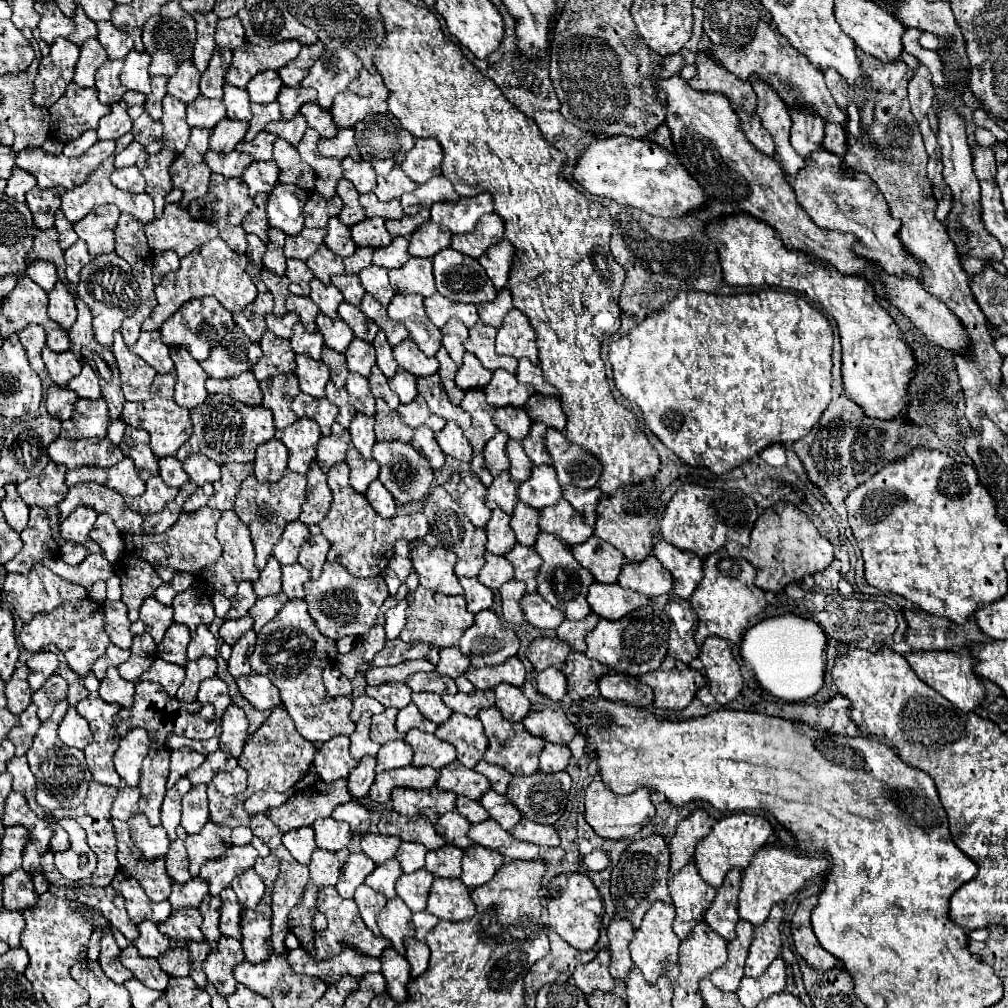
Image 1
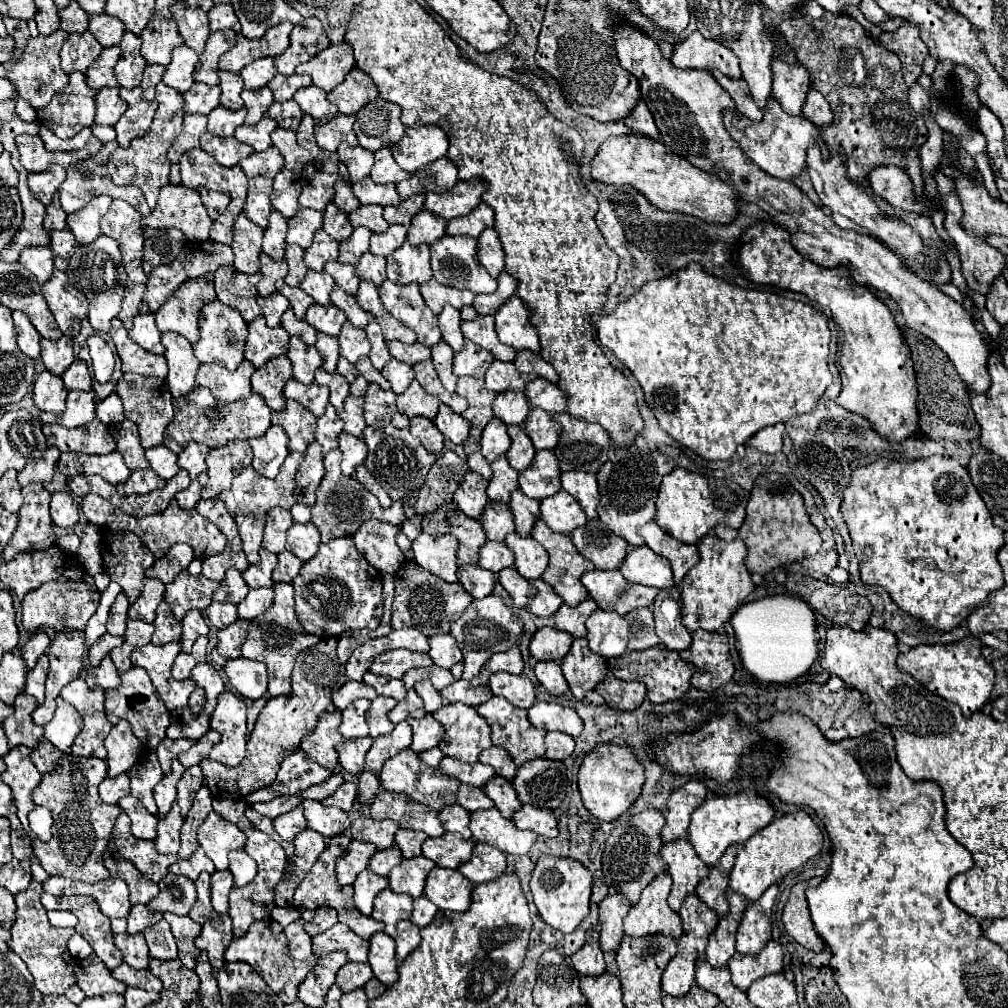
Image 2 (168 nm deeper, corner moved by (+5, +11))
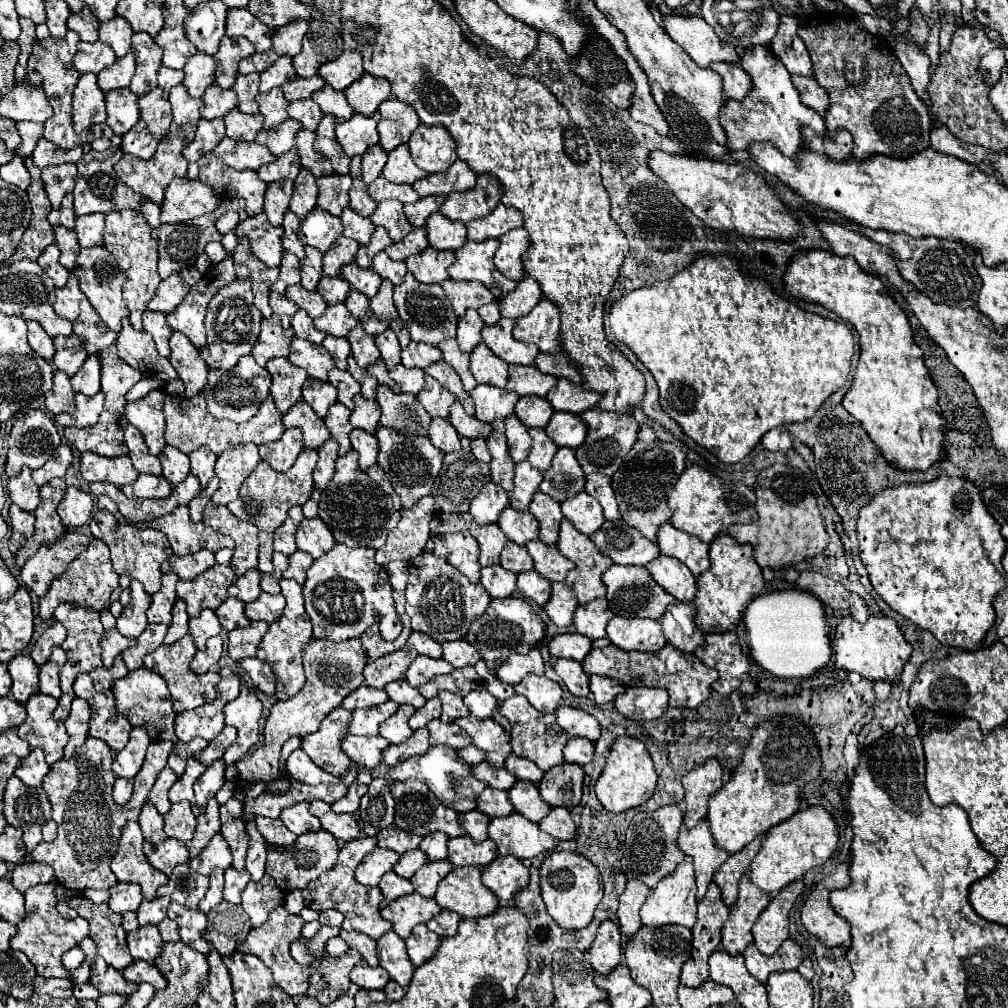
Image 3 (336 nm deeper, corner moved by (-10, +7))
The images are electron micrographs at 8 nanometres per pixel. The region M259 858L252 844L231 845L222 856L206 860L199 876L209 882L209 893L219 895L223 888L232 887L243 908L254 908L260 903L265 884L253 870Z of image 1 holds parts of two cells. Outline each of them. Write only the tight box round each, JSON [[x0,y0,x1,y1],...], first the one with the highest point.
[[199,844,259,895],[231,868,265,908]]

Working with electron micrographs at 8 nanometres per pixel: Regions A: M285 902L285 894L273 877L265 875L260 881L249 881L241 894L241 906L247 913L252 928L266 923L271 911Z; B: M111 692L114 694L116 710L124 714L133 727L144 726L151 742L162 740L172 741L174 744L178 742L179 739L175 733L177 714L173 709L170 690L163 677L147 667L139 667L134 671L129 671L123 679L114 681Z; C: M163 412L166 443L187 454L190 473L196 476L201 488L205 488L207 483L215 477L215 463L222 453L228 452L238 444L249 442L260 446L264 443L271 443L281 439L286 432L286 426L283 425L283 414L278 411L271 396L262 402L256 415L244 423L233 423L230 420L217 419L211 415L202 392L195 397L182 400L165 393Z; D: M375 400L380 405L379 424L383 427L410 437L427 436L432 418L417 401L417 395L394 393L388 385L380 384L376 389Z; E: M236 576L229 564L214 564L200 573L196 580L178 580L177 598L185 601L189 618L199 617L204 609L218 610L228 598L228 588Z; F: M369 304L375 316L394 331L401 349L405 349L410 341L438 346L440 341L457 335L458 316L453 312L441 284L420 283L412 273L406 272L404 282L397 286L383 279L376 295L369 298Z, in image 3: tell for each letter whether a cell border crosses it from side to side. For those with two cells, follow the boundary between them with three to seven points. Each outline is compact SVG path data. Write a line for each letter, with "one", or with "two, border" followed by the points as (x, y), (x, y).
A: one
B: one
C: two, border (187, 454), (204, 445), (217, 456)
D: one
E: one
F: two, border (395, 286), (392, 289), (392, 301), (395, 311), (407, 329), (411, 340)

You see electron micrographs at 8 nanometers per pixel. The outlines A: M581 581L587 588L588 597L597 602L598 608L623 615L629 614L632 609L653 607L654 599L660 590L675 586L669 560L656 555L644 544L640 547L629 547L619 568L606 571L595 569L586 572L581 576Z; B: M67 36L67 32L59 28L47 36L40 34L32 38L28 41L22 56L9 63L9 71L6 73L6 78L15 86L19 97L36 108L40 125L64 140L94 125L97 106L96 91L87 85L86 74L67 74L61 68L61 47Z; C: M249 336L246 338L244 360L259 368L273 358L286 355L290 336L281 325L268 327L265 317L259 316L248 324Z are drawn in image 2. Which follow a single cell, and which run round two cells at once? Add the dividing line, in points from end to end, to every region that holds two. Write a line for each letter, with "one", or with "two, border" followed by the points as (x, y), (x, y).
A: two, border (618, 568), (629, 581), (655, 586), (660, 589)
B: two, border (68, 74), (67, 84), (64, 88), (56, 92), (47, 104), (37, 110)
C: one

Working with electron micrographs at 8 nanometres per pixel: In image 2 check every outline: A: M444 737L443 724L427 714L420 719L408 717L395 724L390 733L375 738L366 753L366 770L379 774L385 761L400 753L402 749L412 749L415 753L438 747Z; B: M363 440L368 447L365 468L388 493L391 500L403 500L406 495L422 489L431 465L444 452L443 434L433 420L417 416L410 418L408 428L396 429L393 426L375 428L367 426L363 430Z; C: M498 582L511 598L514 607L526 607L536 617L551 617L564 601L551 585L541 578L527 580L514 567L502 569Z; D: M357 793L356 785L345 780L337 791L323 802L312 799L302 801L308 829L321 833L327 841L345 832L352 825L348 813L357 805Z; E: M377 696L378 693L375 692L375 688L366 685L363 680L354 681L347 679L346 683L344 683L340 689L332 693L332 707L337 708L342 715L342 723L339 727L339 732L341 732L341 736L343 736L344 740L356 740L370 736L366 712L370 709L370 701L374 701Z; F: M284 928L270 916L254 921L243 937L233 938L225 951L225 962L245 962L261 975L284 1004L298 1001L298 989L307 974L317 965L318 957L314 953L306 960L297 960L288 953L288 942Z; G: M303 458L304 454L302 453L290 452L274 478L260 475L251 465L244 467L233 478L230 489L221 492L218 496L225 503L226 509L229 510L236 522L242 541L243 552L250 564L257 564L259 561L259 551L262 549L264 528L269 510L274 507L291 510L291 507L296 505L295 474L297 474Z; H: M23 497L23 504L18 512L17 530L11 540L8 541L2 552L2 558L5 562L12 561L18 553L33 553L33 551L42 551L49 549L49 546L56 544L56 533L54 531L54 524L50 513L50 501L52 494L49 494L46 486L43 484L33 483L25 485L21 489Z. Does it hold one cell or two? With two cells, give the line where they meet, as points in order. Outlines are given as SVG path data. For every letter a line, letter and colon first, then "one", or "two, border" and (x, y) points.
A: two, border (406, 720), (411, 729), (411, 741), (407, 747)
B: two, border (408, 427), (409, 431), (428, 450), (436, 455)
C: two, border (529, 580), (528, 582), (535, 591), (527, 601), (526, 606)
D: two, border (321, 803), (337, 806), (347, 813)
E: two, border (369, 701), (365, 698), (354, 700), (340, 711)
F: one
G: one
H: one

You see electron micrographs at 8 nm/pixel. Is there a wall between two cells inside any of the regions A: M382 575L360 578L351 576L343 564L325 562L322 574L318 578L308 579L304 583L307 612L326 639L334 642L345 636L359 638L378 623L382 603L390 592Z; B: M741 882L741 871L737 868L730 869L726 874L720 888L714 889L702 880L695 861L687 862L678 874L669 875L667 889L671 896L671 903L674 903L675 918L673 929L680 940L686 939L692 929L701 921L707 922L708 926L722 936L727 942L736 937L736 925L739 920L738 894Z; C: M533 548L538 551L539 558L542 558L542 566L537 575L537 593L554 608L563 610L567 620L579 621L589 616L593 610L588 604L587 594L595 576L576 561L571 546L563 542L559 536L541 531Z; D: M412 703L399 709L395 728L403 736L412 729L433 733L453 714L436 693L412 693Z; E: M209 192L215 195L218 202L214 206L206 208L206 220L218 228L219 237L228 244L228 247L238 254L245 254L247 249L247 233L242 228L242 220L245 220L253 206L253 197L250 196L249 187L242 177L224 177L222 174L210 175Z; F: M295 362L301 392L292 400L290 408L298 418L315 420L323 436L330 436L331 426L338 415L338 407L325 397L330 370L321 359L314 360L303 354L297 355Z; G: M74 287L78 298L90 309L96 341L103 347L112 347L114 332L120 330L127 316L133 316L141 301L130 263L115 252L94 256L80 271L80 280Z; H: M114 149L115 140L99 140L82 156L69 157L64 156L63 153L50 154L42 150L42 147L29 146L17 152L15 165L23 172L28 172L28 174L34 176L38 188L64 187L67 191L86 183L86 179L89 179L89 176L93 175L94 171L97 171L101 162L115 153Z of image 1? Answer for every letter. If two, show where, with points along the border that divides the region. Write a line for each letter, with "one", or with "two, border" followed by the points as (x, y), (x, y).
A: one
B: two, border (717, 889), (713, 899), (703, 913), (704, 919)
C: one
D: two, border (412, 703), (424, 715), (437, 725)
E: one
F: two, border (301, 391), (315, 398), (325, 397)
G: one
H: one

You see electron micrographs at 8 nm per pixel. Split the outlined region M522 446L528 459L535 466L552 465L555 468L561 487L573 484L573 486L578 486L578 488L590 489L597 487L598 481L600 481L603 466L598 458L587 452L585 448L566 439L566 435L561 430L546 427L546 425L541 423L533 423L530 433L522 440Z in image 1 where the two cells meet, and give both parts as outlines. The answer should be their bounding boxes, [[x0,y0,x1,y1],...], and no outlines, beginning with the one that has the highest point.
[[522,423,553,466],[546,427,603,489]]

